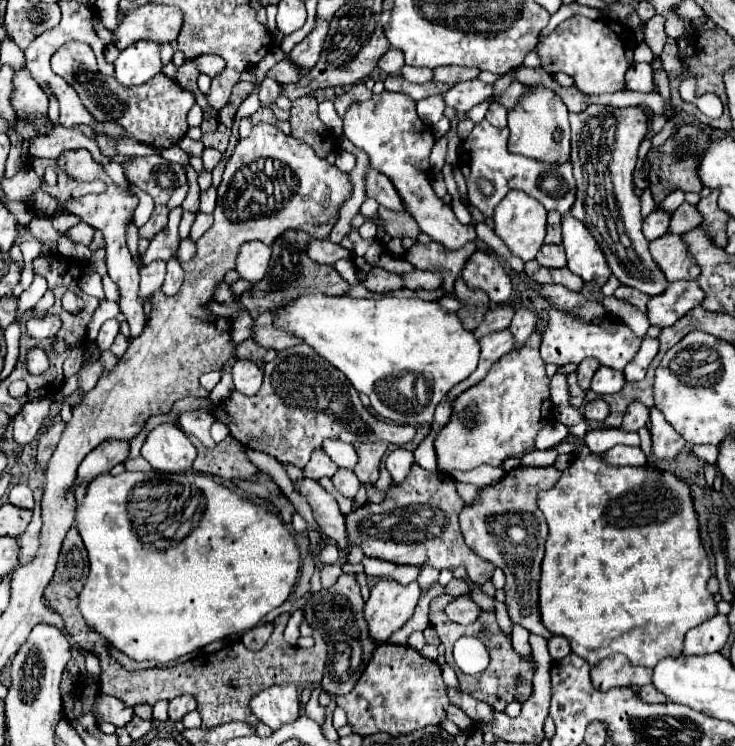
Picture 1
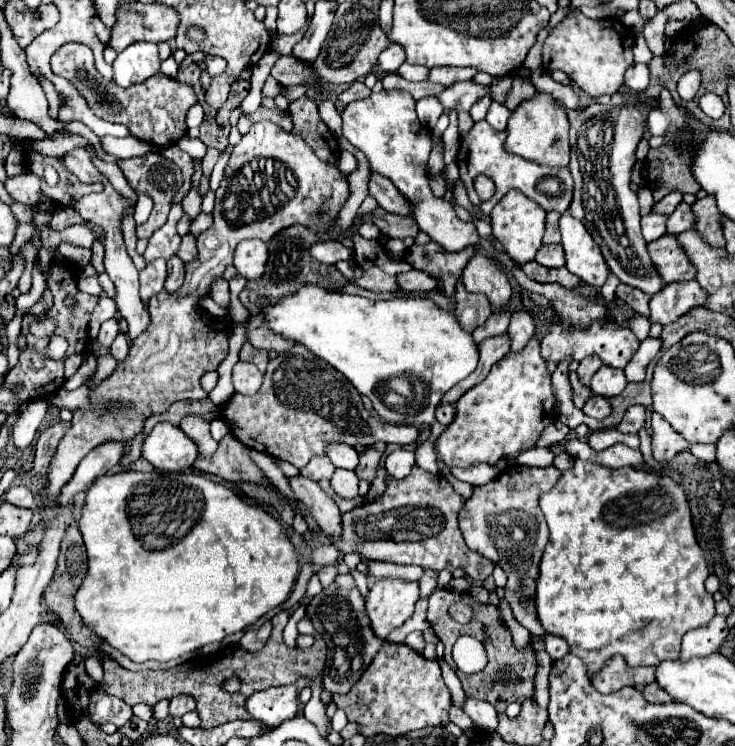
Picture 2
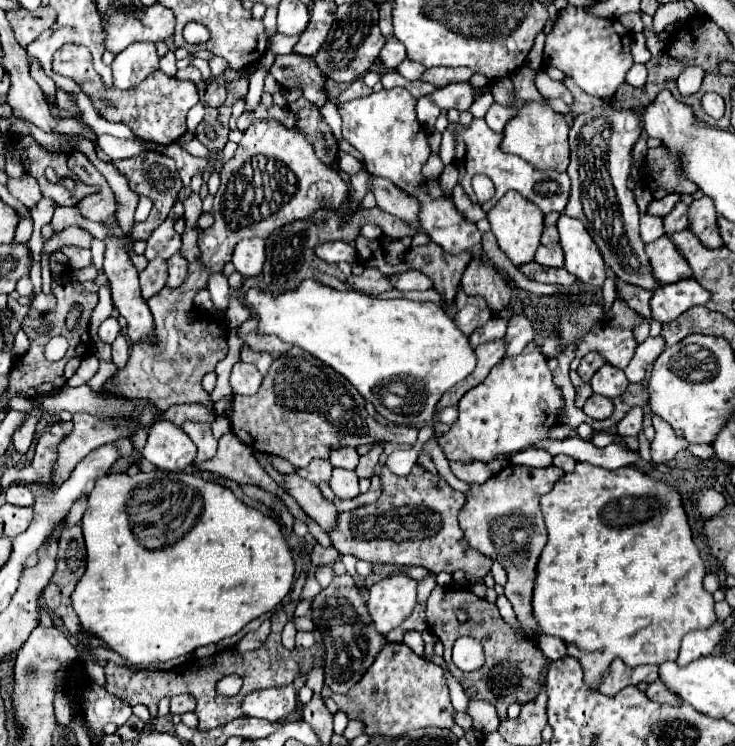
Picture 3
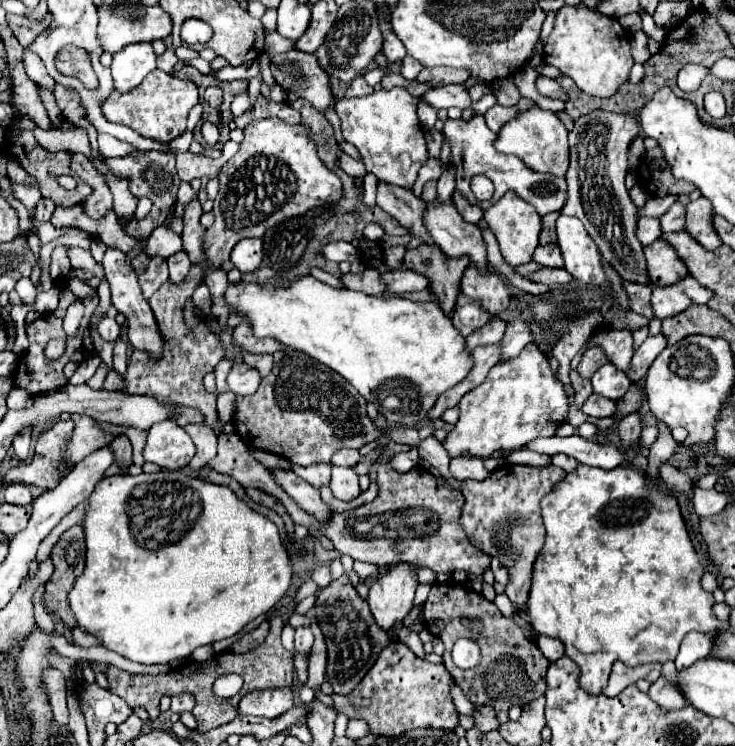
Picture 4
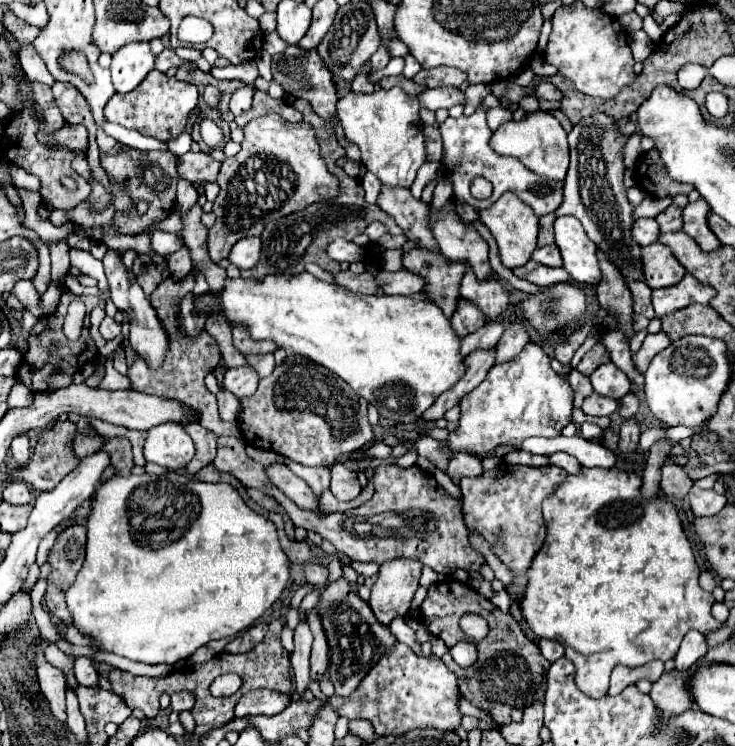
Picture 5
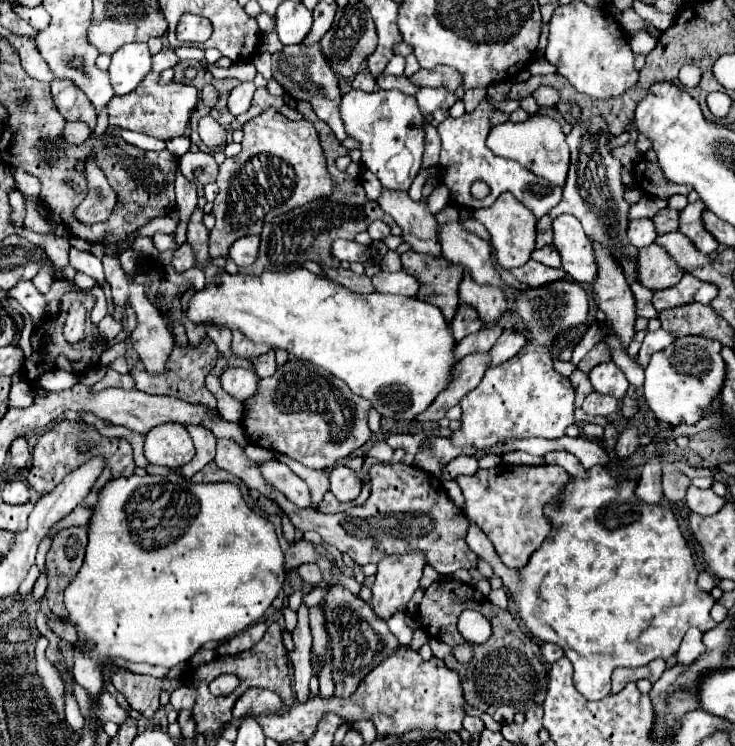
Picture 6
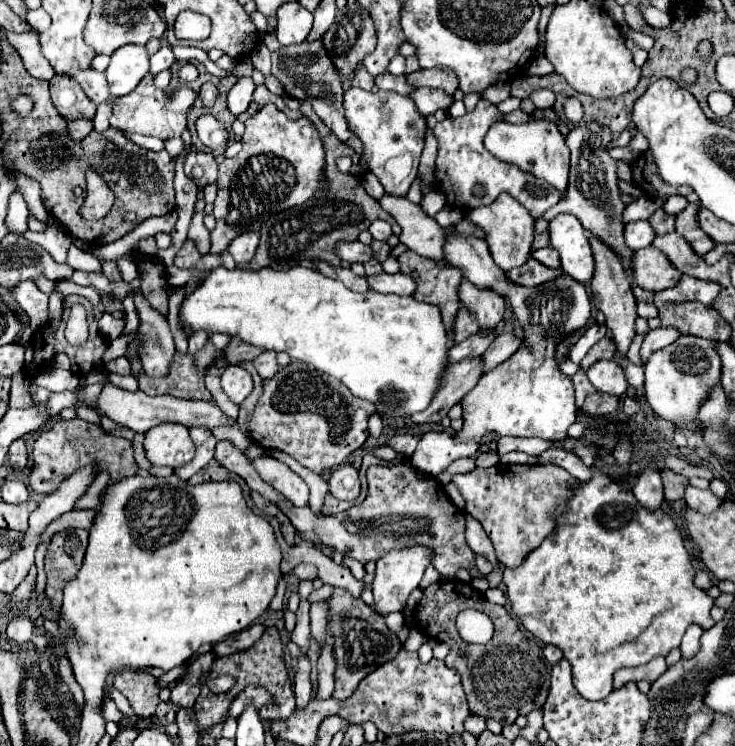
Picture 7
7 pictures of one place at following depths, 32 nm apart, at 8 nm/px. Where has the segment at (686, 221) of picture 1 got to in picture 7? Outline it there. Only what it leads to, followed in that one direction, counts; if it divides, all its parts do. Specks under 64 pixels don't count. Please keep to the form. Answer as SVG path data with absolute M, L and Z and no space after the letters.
M658 210L658 212L654 212L654 216L650 216L648 220L650 220L656 236L664 236L664 234L668 234L668 232L674 232L674 224L676 224L674 218L676 218L674 214L666 214L664 210Z

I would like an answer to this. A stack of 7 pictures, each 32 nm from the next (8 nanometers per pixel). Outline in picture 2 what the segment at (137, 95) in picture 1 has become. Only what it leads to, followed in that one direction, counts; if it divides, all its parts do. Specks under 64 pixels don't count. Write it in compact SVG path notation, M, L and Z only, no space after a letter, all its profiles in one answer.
M78 42L64 44L52 56L52 72L68 78L84 96L84 100L88 100L88 106L98 118L124 124L130 136L138 140L164 148L168 144L174 144L186 134L186 112L196 104L196 94L188 84L182 84L158 72L152 78L148 78L144 84L132 88L120 88L114 80L104 80L98 74L98 70L94 68L92 50Z

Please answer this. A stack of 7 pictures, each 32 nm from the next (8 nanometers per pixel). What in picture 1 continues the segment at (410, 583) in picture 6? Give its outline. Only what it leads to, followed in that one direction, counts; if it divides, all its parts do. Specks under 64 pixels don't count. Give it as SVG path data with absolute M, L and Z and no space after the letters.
M380 580L366 602L364 618L368 620L368 634L376 644L388 642L388 638L404 626L414 614L420 598L418 582L402 586L394 580Z

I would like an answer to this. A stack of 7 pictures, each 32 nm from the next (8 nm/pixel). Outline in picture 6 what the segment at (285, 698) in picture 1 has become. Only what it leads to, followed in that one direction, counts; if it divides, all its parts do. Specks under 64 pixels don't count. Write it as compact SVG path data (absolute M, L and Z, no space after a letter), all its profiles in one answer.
M250 688L234 704L234 718L242 718L248 712L254 712L254 714L262 714L262 712L274 714L280 708L282 708L282 702L280 702L276 692L262 690L262 688Z

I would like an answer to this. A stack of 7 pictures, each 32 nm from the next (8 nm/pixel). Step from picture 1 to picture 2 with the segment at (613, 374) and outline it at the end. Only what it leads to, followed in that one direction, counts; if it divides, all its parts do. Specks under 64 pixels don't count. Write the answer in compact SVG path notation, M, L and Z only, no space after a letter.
M600 366L592 378L592 392L598 396L618 396L626 386L626 376L622 370Z

